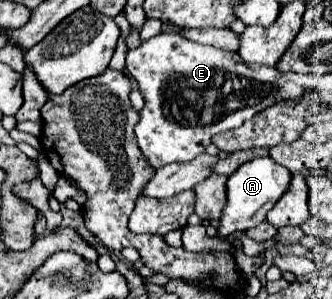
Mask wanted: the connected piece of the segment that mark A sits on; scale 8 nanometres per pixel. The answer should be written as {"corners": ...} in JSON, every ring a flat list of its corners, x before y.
{"corners":[[253,158,251,162,243,164,227,180,227,206,223,210,219,236,225,238,233,232,245,232,247,228,253,228,259,222,263,222,267,212,289,190,289,184,291,184,291,172,285,166,277,164,273,158]]}

